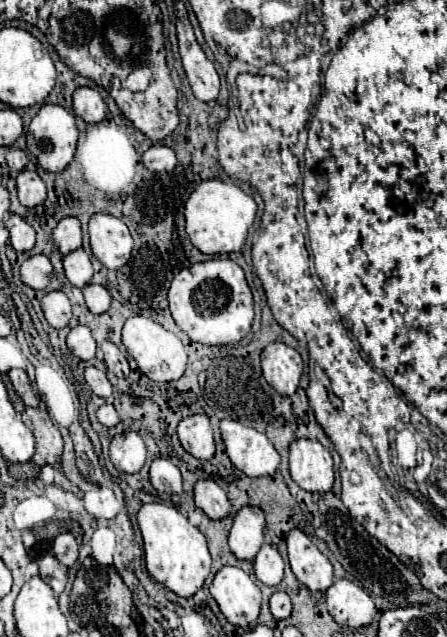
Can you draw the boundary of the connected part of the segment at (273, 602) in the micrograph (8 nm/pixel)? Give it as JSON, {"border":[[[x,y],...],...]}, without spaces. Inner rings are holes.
{"border":[[[274,592],[270,596],[270,612],[276,620],[286,620],[292,612],[292,604],[290,598],[286,596],[286,592]]]}

